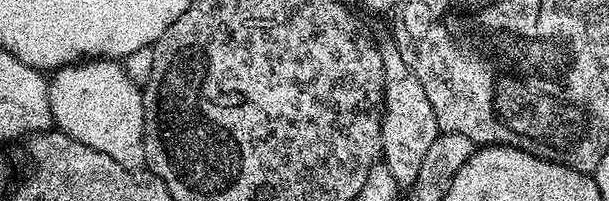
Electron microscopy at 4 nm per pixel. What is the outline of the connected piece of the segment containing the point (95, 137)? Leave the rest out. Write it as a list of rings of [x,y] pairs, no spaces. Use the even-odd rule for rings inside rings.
[[[92,58],[54,69],[47,93],[51,119],[58,131],[101,150],[101,154],[109,154],[121,166],[132,170],[144,167],[143,94],[140,85],[129,82],[129,74],[125,74],[119,60]]]

